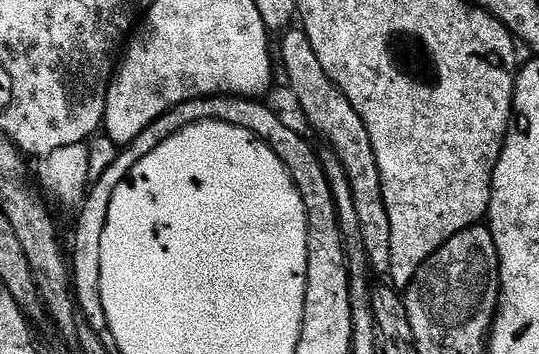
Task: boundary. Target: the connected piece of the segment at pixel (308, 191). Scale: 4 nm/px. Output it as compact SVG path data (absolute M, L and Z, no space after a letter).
M208 95L201 105L180 105L173 104L167 113L160 117L155 117L150 124L144 128L130 142L123 146L116 157L116 162L112 166L105 168L100 174L101 194L111 194L112 190L118 187L118 183L128 176L128 172L147 155L154 147L158 147L170 135L183 129L186 122L195 123L202 121L225 121L231 125L237 125L243 129L249 129L254 136L260 138L265 145L269 145L277 155L280 162L288 168L288 174L292 176L292 181L296 189L302 195L304 206L308 208L309 230L333 228L333 214L336 212L336 197L332 193L332 185L328 182L328 177L324 174L324 169L320 166L320 161L316 158L316 153L312 150L312 145L304 137L299 137L290 126L284 125L284 121L272 109L267 109L260 101L251 101L248 95Z

